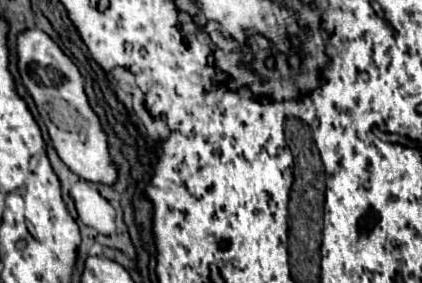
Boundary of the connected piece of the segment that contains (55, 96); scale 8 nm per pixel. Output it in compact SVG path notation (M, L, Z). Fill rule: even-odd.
M38 27L24 29L16 35L16 51L22 85L34 99L34 105L48 129L50 141L58 157L68 165L68 169L72 169L78 177L86 181L100 181L104 185L114 183L116 167L110 159L106 135L100 129L100 121L88 105L88 97L84 93L84 83L78 67Z

